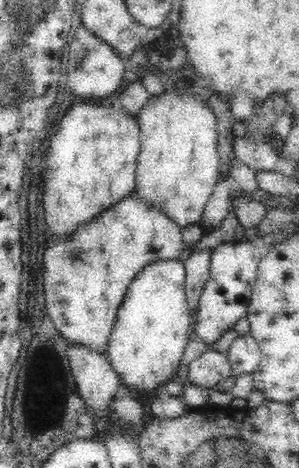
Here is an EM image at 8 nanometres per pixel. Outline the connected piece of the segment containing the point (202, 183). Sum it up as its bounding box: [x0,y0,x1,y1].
[133,91,219,229]

